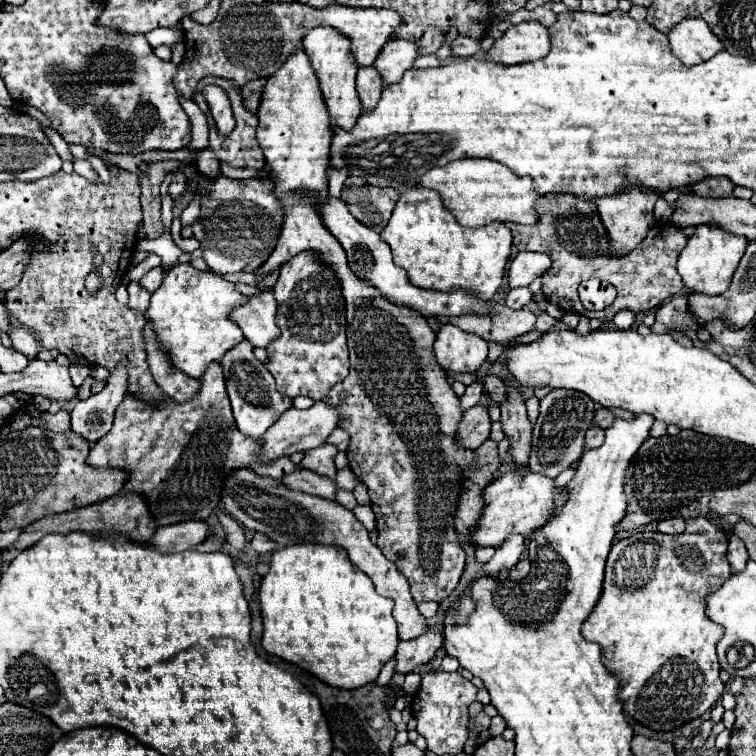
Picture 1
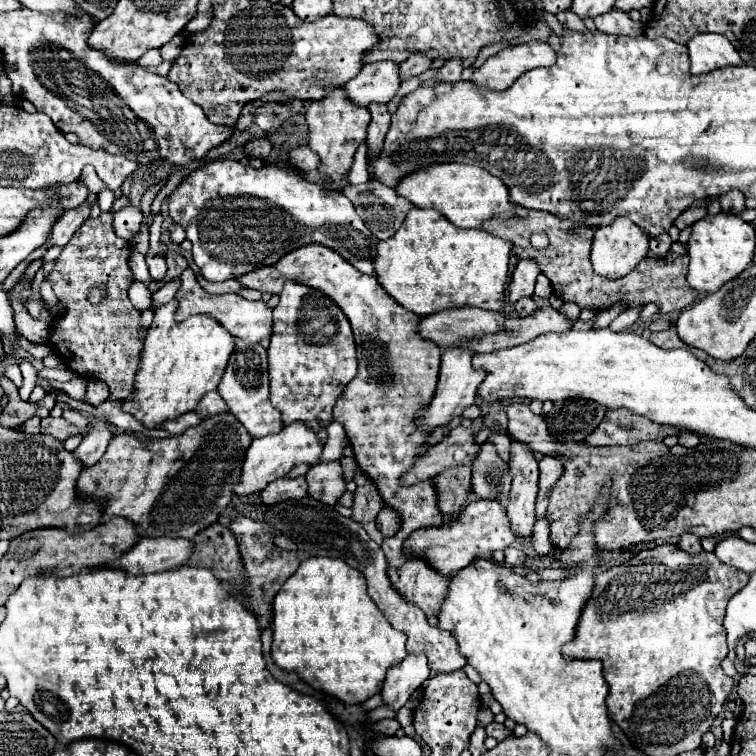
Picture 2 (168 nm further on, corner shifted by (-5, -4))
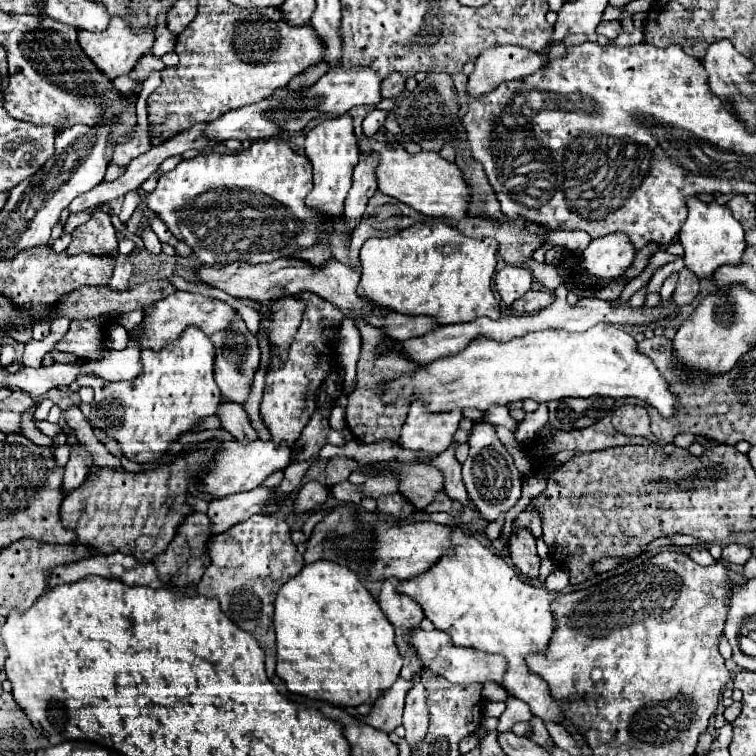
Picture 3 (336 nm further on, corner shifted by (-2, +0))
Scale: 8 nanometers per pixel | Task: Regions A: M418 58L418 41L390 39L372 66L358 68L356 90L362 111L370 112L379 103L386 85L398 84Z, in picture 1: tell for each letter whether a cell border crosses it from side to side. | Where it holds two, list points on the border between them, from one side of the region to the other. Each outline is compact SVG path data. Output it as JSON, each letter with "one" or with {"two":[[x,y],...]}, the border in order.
{"A":{"two":[[371,66],[377,72],[384,86]]}}

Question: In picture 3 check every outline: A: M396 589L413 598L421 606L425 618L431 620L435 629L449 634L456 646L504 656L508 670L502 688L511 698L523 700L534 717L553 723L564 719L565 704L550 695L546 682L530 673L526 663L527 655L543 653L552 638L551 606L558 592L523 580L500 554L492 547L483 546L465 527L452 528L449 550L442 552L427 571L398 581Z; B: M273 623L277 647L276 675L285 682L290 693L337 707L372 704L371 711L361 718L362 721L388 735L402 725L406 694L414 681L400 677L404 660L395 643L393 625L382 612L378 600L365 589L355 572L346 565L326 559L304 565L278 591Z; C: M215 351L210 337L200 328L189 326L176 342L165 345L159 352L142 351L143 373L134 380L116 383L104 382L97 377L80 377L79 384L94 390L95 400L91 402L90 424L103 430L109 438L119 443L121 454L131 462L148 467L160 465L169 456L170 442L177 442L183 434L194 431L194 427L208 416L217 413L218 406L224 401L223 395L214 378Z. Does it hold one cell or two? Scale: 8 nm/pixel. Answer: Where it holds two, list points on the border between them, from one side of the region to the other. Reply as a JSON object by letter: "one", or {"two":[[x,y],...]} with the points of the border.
{"A":"one","B":{"two":[[399,676],[386,690],[373,704]]},"C":"one"}

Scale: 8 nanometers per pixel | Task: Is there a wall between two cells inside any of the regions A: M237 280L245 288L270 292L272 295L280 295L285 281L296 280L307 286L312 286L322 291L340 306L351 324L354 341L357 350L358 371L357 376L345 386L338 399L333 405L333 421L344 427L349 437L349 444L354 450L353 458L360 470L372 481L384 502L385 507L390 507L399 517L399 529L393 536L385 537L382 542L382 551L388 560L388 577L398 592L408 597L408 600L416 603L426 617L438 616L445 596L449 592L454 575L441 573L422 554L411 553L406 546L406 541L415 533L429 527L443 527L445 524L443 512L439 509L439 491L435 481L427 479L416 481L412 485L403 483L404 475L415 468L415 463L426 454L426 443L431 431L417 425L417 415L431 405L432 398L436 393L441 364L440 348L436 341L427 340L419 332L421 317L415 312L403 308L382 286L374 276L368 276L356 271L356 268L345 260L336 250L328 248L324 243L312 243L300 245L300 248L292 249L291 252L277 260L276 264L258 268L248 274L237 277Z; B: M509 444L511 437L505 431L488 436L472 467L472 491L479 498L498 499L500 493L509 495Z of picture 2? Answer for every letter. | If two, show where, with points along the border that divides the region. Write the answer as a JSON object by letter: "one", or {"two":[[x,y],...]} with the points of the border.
{"A":"one","B":{"two":[[487,441],[495,447],[496,453],[506,463]]}}

